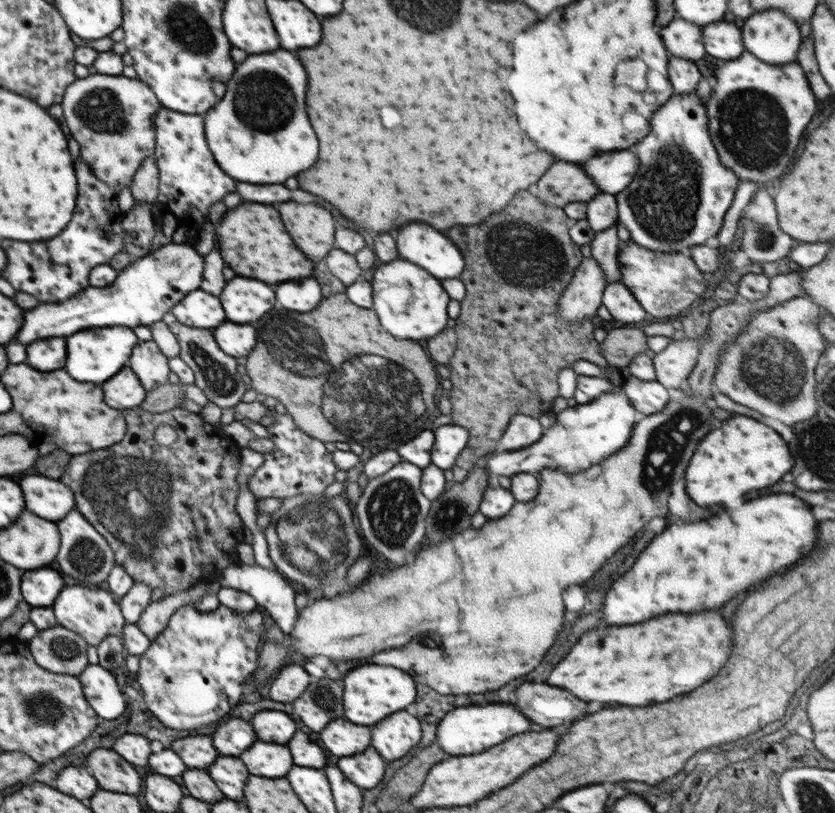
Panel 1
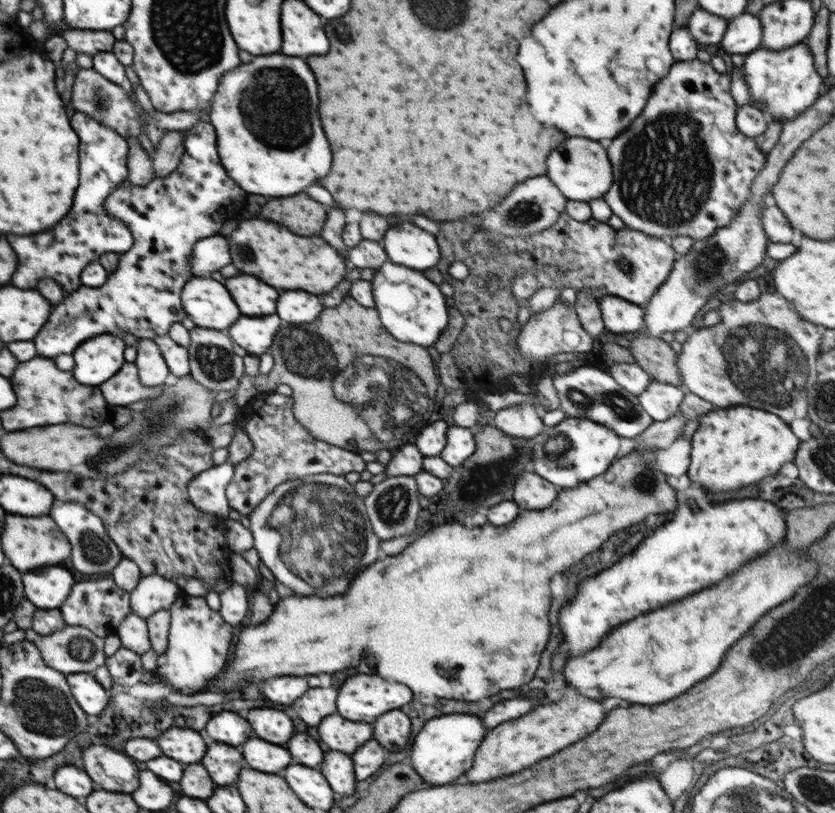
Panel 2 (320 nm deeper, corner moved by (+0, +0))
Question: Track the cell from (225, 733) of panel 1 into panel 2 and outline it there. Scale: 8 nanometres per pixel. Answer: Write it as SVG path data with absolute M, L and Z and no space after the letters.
M220 712L220 714L216 714L208 722L206 730L208 730L208 734L214 740L226 742L226 744L232 744L232 746L244 744L252 736L250 724L244 718L240 718L238 714L234 714L234 712Z

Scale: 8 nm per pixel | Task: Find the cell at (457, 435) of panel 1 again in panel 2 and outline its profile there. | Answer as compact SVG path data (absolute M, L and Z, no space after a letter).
M450 424L447 443L439 455L450 466L460 467L467 458L474 454L475 448L474 430Z

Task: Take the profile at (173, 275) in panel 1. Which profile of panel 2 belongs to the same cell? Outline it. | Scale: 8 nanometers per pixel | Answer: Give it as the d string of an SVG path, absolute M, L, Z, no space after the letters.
M221 234L203 238L196 242L190 259L190 272L194 277L209 276L232 262L228 238Z

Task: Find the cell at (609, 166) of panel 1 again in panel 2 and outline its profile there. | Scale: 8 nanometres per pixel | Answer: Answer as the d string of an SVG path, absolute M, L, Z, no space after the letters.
M574 136L574 138L564 140L558 148L550 152L546 160L546 168L548 168L546 176L552 180L567 200L580 200L588 203L602 198L614 182L609 159L607 150L595 139L588 140L588 138Z

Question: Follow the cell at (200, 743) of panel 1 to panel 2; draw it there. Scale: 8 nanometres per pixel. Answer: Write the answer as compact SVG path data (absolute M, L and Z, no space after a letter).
M170 728L162 734L158 746L162 748L164 756L184 764L200 762L206 754L206 742L200 738L196 730L190 728Z

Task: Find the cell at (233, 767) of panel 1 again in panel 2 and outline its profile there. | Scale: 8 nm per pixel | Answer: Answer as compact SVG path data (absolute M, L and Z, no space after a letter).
M212 742L206 750L202 764L216 784L226 786L238 780L238 774L244 768L244 756L234 746Z

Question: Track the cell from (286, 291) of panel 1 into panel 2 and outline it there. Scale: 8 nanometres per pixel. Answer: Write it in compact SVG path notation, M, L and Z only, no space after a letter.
M284 292L278 298L276 314L292 324L314 322L322 312L322 302L318 296L308 292Z

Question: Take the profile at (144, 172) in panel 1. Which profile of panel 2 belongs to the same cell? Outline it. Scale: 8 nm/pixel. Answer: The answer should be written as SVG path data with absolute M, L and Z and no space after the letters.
M184 131L168 132L160 141L151 160L155 176L166 176L174 172L184 155Z

